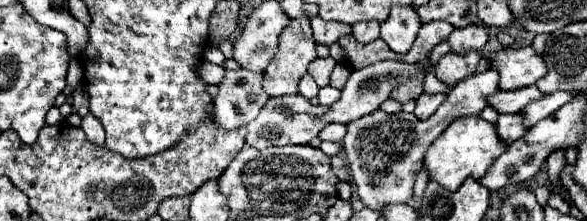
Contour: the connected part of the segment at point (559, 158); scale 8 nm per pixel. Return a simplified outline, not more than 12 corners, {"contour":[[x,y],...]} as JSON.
{"contour":[[557,149],[547,158],[552,185],[563,187],[559,175],[566,165],[565,150]]}

